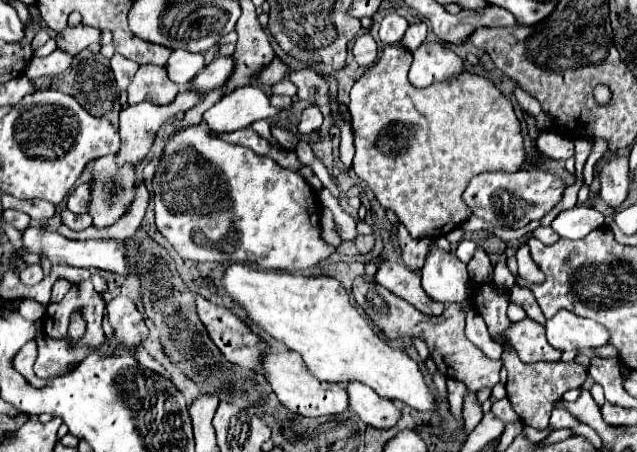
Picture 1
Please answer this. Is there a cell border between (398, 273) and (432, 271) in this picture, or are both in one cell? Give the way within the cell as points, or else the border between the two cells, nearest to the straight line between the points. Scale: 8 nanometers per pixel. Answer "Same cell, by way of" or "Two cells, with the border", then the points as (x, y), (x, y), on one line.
Two cells, with the border (420, 270), (422, 273), (422, 288), (425, 290), (425, 293), (431, 299), (446, 304)

